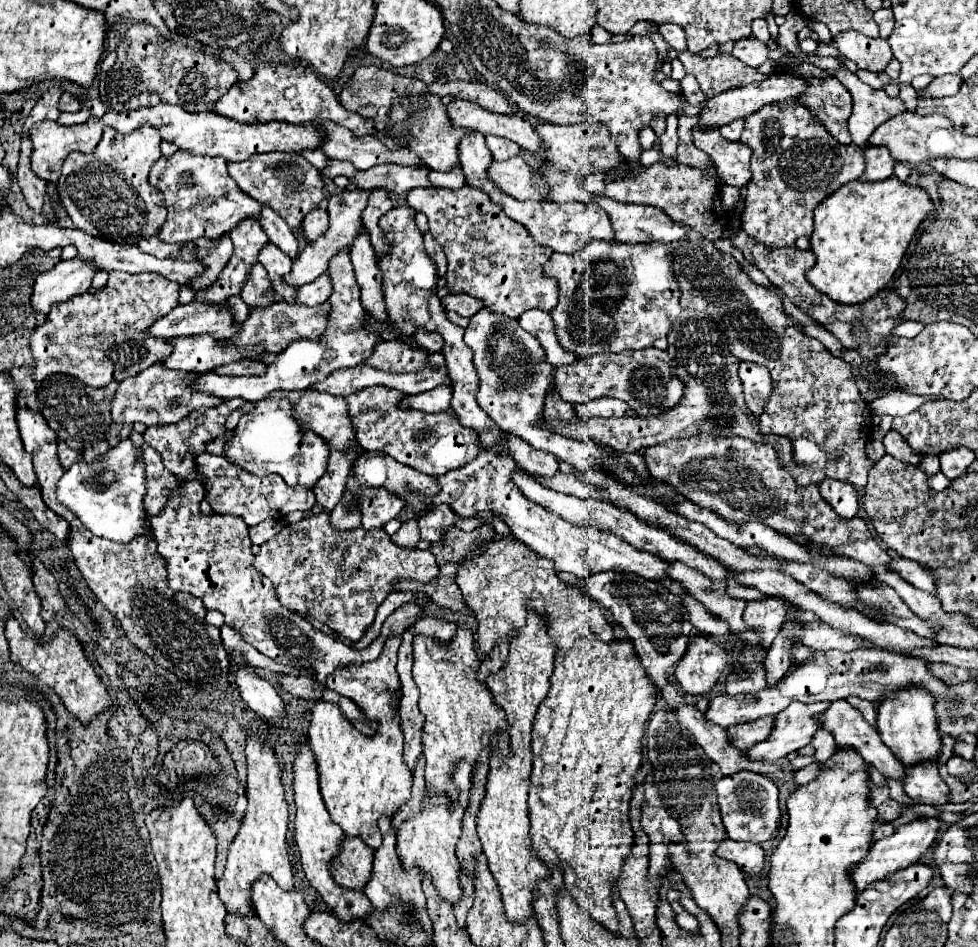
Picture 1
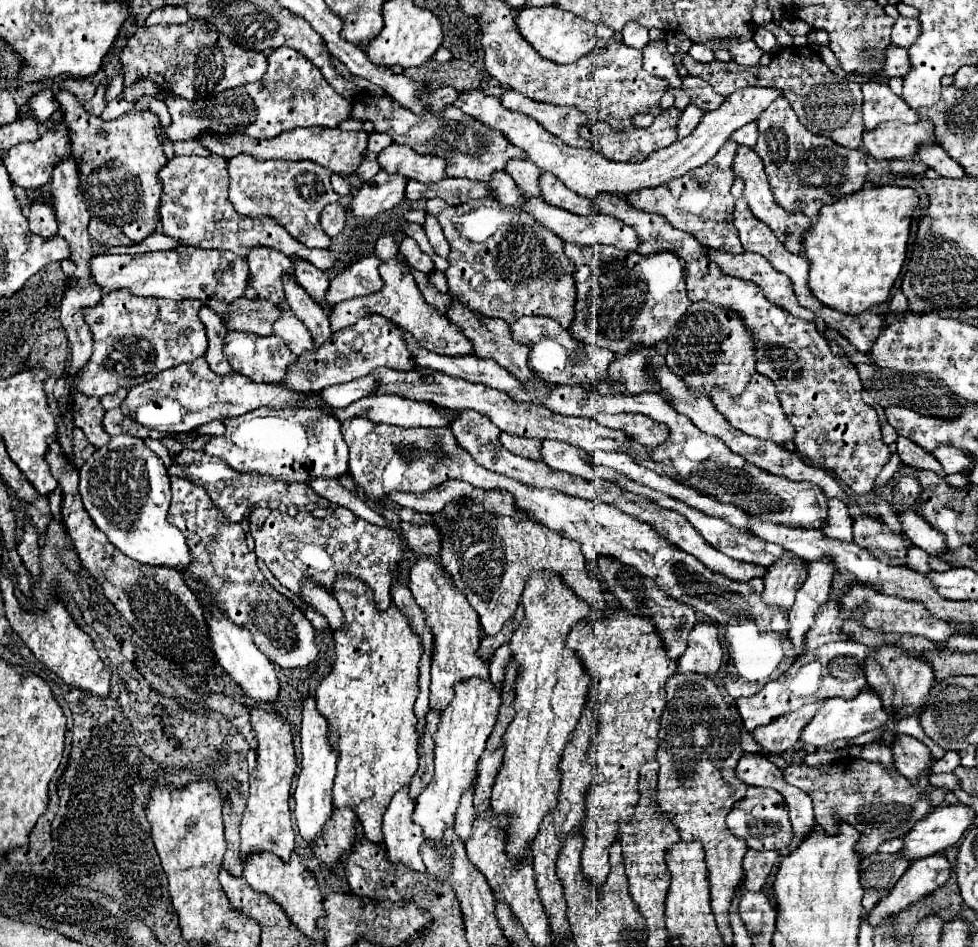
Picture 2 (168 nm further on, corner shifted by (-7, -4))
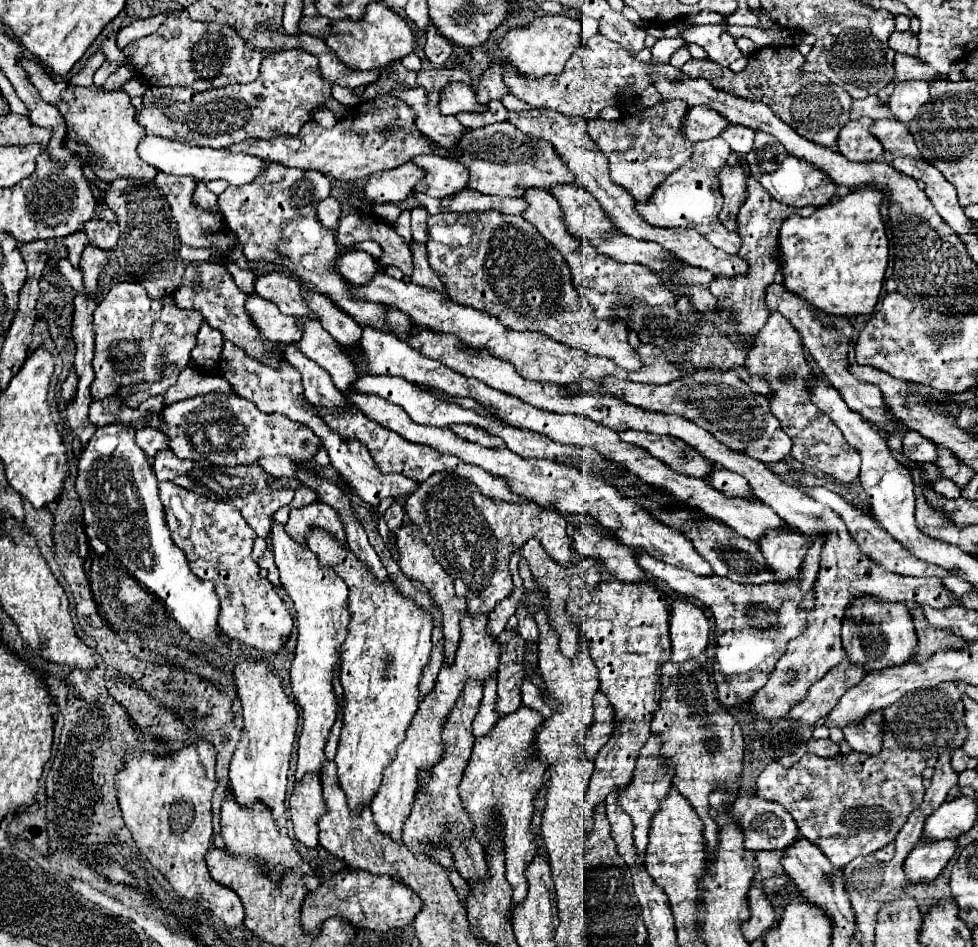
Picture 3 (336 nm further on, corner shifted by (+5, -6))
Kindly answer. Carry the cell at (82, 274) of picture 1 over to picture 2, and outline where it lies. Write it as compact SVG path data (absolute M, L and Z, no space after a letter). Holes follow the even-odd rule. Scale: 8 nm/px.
M182 246L178 250L148 252L136 256L102 254L92 258L90 270L94 282L102 290L128 288L136 296L170 298L176 302L196 298L220 316L228 314L228 306L236 298L242 298L248 286L248 262L244 258L238 258L236 254L222 250L200 250L194 246Z

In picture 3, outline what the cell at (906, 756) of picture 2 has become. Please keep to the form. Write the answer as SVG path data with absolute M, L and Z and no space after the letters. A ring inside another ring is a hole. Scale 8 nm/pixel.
M868 716L868 724L864 724L864 728L844 728L844 738L852 750L878 756L884 736L882 730L884 716Z

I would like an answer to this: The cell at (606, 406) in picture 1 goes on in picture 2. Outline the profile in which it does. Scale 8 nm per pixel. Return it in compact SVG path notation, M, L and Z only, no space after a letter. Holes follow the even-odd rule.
M598 414L596 420L602 426L616 428L630 438L636 438L638 442L646 442L650 452L668 440L668 426L644 414Z

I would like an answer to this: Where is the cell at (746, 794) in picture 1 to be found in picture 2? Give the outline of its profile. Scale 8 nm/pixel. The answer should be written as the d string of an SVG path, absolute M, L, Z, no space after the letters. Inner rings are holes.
M748 786L746 798L736 802L734 810L726 818L726 824L734 836L744 838L748 848L754 848L754 850L782 850L782 848L790 846L790 842L794 838L792 824L788 818L788 806L782 802L780 792L776 792L772 788Z

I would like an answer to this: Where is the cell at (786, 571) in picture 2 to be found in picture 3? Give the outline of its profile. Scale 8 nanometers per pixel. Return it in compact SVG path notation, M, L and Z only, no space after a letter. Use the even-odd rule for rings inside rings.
M776 532L760 540L760 550L764 554L766 566L776 576L778 582L792 580L804 560L804 548L808 548L808 536L796 532Z

